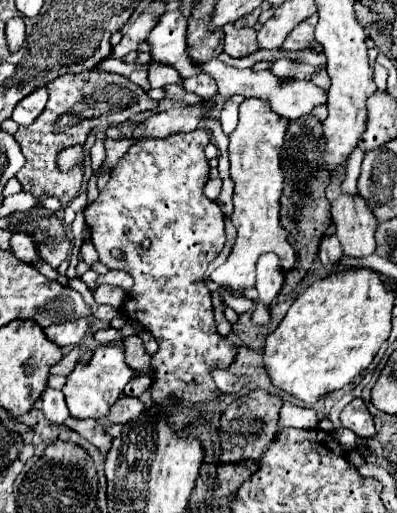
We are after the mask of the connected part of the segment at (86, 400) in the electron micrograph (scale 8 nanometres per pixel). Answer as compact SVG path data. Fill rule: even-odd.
M99 344L93 352L93 358L87 364L77 364L75 370L67 376L67 384L63 386L63 394L67 400L67 408L75 418L105 418L109 408L123 396L125 384L135 376L135 370L125 362L125 350L115 344Z

